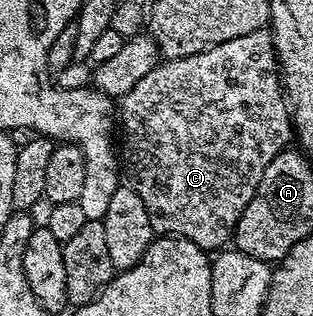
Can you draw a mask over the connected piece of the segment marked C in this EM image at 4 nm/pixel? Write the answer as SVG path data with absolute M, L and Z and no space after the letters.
M267 28L250 31L250 35L238 35L238 39L226 39L226 43L218 43L218 47L210 47L198 55L179 57L173 61L161 60L159 64L143 75L134 87L122 97L118 105L118 133L124 136L124 142L119 142L118 157L122 162L122 173L127 185L138 191L142 203L146 203L146 211L150 215L150 227L153 234L165 237L181 237L190 239L197 247L205 251L219 251L233 240L236 224L246 211L246 203L254 199L254 191L258 191L258 183L262 183L262 175L266 167L294 141L292 114L286 100L282 78L278 72L276 48L272 42L271 32Z

